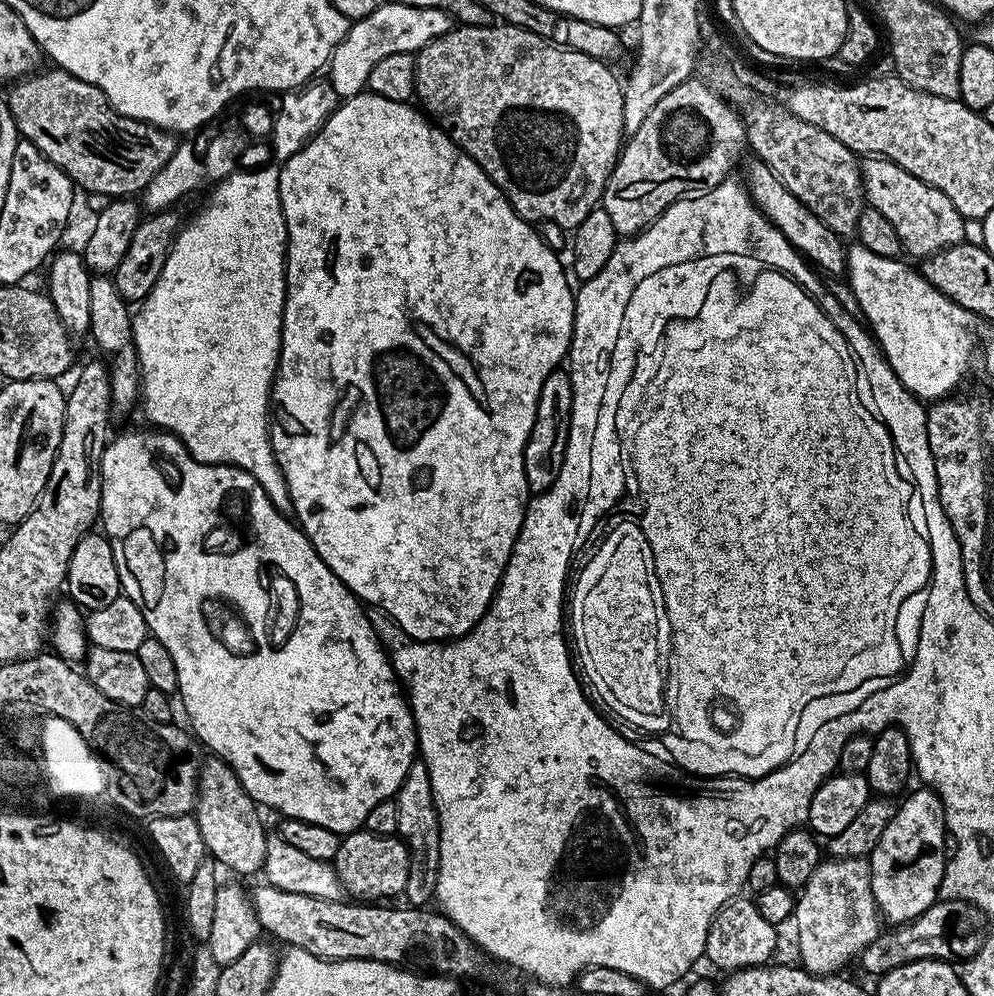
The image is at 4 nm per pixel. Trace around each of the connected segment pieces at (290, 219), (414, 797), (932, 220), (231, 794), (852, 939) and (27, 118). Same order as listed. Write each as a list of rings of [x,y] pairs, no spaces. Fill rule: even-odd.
[[[365,90],[365,91],[363,91],[363,92],[359,92],[359,94],[358,94],[358,95],[357,95],[357,96],[351,96],[351,98],[350,98],[350,99],[349,99],[349,100],[346,100],[346,101],[344,101],[344,103],[343,103],[343,104],[341,104],[341,105],[340,105],[340,107],[338,107],[338,108],[336,108],[336,109],[335,109],[335,110],[334,110],[334,114],[333,114],[333,115],[332,115],[332,116],[331,116],[331,118],[330,118],[330,119],[329,119],[329,120],[328,120],[328,121],[327,121],[327,122],[325,122],[325,124],[323,124],[323,126],[321,126],[321,128],[320,128],[320,130],[319,130],[319,132],[317,132],[317,133],[316,133],[316,135],[315,135],[315,136],[313,136],[313,137],[312,137],[312,139],[311,139],[311,140],[309,140],[309,141],[308,141],[308,143],[307,143],[307,144],[305,144],[305,145],[304,145],[304,148],[303,148],[303,149],[302,149],[302,150],[298,150],[298,151],[297,151],[297,152],[296,152],[296,153],[294,153],[294,155],[293,155],[293,156],[292,156],[292,157],[291,157],[291,158],[290,158],[290,159],[288,159],[288,160],[285,160],[285,161],[283,161],[283,163],[281,163],[281,164],[280,164],[280,165],[279,165],[279,170],[280,170],[280,201],[281,201],[281,202],[282,202],[282,214],[283,214],[283,215],[284,215],[284,221],[285,221],[285,222],[286,222],[286,230],[287,230],[287,231],[288,231],[288,255],[287,255],[287,257],[286,257],[286,263],[285,263],[285,266],[284,266],[284,277],[285,277],[285,278],[286,278],[286,298],[285,298],[285,299],[284,299],[284,321],[283,321],[283,322],[282,322],[282,342],[281,342],[281,343],[280,343],[280,364],[279,364],[279,365],[278,365],[278,366],[277,366],[277,367],[276,367],[276,380],[275,380],[275,382],[274,382],[274,383],[272,383],[272,402],[271,402],[271,405],[270,405],[270,435],[271,435],[271,437],[272,437],[272,449],[273,449],[273,450],[274,450],[274,454],[275,454],[275,455],[276,455],[276,461],[277,461],[277,462],[278,462],[278,466],[279,466],[279,467],[280,467],[280,469],[281,469],[281,470],[282,470],[282,474],[283,474],[283,475],[284,475],[284,477],[285,477],[285,478],[286,478],[286,486],[287,486],[287,487],[288,487],[288,489],[289,489],[289,490],[290,490],[290,498],[291,498],[291,499],[292,499],[292,512],[293,512],[293,513],[294,513],[294,516],[295,516],[295,519],[296,519],[296,520],[297,520],[297,521],[298,521],[298,524],[299,524],[299,527],[301,527],[301,528],[303,528],[303,529],[304,529],[304,533],[305,533],[305,534],[306,534],[306,535],[308,535],[308,541],[310,541],[310,542],[311,542],[311,543],[312,543],[312,545],[313,545],[313,546],[314,546],[314,550],[315,550],[315,551],[316,551],[316,553],[317,553],[317,554],[319,554],[319,556],[320,556],[320,557],[321,557],[321,558],[322,558],[322,562],[326,562],[326,566],[330,566],[330,570],[331,570],[331,571],[332,571],[332,572],[333,572],[333,573],[334,573],[334,574],[335,574],[335,576],[336,576],[336,577],[337,577],[337,578],[339,578],[339,579],[340,579],[340,581],[342,581],[342,582],[343,582],[343,583],[344,583],[344,584],[345,584],[345,586],[347,586],[347,587],[348,587],[348,589],[349,589],[349,590],[351,590],[351,592],[353,592],[353,593],[354,593],[354,595],[355,595],[355,596],[356,596],[356,598],[357,598],[357,600],[359,600],[359,601],[361,601],[361,602],[363,602],[363,603],[364,603],[364,604],[365,604],[365,605],[368,605],[368,606],[371,606],[371,607],[373,607],[373,608],[378,608],[378,609],[380,609],[380,611],[381,611],[381,612],[383,612],[383,613],[384,613],[384,615],[385,615],[385,616],[391,616],[391,618],[392,618],[392,621],[394,621],[394,623],[395,623],[395,624],[396,624],[396,625],[398,625],[398,627],[400,627],[400,629],[402,629],[402,630],[403,630],[403,632],[404,632],[404,633],[405,633],[405,634],[407,634],[407,636],[410,636],[410,637],[412,637],[412,639],[413,639],[413,640],[423,640],[423,641],[425,641],[425,642],[447,642],[447,641],[449,641],[449,640],[454,640],[454,639],[456,639],[456,637],[458,637],[458,636],[465,636],[465,634],[467,634],[467,633],[468,633],[468,632],[470,632],[470,631],[472,631],[472,628],[473,628],[473,626],[474,626],[474,625],[475,625],[475,624],[476,624],[476,623],[478,623],[478,622],[479,622],[479,621],[480,621],[480,620],[481,620],[481,618],[483,618],[483,616],[484,616],[484,614],[485,614],[485,612],[487,612],[487,610],[488,610],[488,607],[489,607],[489,606],[491,606],[491,605],[492,605],[492,597],[493,597],[493,596],[495,596],[495,595],[496,595],[496,587],[498,587],[498,586],[499,586],[499,585],[500,585],[500,579],[501,579],[501,578],[502,578],[502,574],[503,574],[503,573],[504,573],[504,571],[505,571],[505,570],[506,570],[506,566],[507,566],[507,565],[508,565],[508,563],[509,563],[509,562],[510,562],[510,554],[511,554],[511,553],[512,553],[512,551],[513,551],[513,550],[514,550],[514,542],[515,542],[515,541],[516,541],[516,539],[517,539],[517,538],[518,538],[518,534],[519,534],[519,533],[520,533],[520,527],[521,527],[521,526],[522,526],[522,522],[523,522],[523,521],[524,521],[524,510],[525,510],[525,507],[526,507],[526,505],[527,505],[527,503],[528,503],[528,501],[529,501],[529,499],[530,499],[530,493],[529,493],[529,490],[528,490],[528,483],[527,483],[527,482],[526,482],[526,474],[525,474],[525,473],[524,473],[524,447],[525,447],[525,446],[526,446],[526,442],[527,442],[527,441],[528,441],[528,439],[529,439],[529,438],[530,438],[530,430],[531,430],[531,429],[532,429],[532,427],[533,427],[533,426],[534,426],[534,418],[535,418],[535,417],[536,417],[536,407],[537,407],[537,406],[538,406],[538,398],[539,398],[539,397],[540,397],[540,391],[541,391],[541,390],[542,390],[542,382],[546,382],[546,378],[547,378],[547,377],[548,377],[548,375],[550,375],[550,373],[552,373],[552,372],[555,372],[555,371],[557,371],[557,369],[559,369],[559,368],[560,368],[560,367],[561,367],[561,365],[563,365],[563,364],[564,364],[564,363],[565,363],[565,360],[566,360],[566,357],[567,357],[567,355],[568,355],[568,347],[570,347],[570,345],[572,345],[572,323],[573,323],[573,322],[574,322],[574,318],[575,318],[575,317],[576,317],[576,298],[575,298],[575,295],[574,295],[574,288],[573,288],[573,285],[571,285],[571,286],[570,286],[570,285],[568,285],[568,280],[569,280],[569,281],[570,281],[570,276],[569,276],[569,273],[568,273],[568,272],[567,272],[567,271],[566,271],[566,268],[565,268],[565,265],[564,265],[564,268],[563,268],[563,266],[562,266],[562,265],[560,265],[560,260],[559,260],[559,258],[560,258],[560,256],[559,256],[559,255],[558,255],[558,252],[557,252],[557,251],[556,251],[556,250],[554,250],[554,249],[551,249],[551,248],[550,248],[550,246],[548,246],[548,245],[547,245],[547,244],[546,244],[546,242],[545,242],[545,241],[543,241],[543,240],[542,240],[542,238],[541,238],[541,237],[540,237],[540,236],[539,236],[539,235],[538,235],[538,233],[536,233],[536,229],[535,229],[535,227],[533,227],[533,225],[532,225],[532,224],[531,224],[531,223],[529,223],[529,221],[526,221],[526,220],[524,220],[524,219],[523,219],[523,218],[522,218],[522,217],[520,217],[520,216],[519,216],[519,215],[518,215],[518,214],[517,214],[517,213],[516,213],[516,212],[515,212],[515,210],[513,210],[513,208],[512,208],[512,204],[511,204],[511,203],[510,203],[510,201],[509,201],[509,200],[507,200],[507,198],[506,198],[506,197],[504,197],[504,191],[503,191],[503,190],[501,190],[501,189],[500,189],[500,188],[499,188],[499,186],[498,186],[498,185],[497,185],[497,184],[495,184],[495,183],[494,183],[494,182],[493,182],[493,181],[492,181],[492,180],[491,180],[491,178],[490,178],[490,177],[488,177],[488,175],[487,175],[487,174],[485,174],[485,173],[484,173],[484,171],[483,171],[483,170],[482,170],[482,166],[478,166],[478,162],[477,162],[477,161],[476,161],[476,160],[475,160],[475,159],[474,159],[474,158],[470,158],[470,157],[469,157],[469,156],[468,156],[468,155],[467,155],[467,154],[466,154],[466,153],[464,153],[464,151],[462,151],[462,149],[460,149],[460,148],[459,148],[459,147],[458,147],[458,145],[456,145],[456,144],[455,144],[455,143],[454,143],[454,141],[453,141],[453,140],[452,140],[452,139],[450,139],[450,138],[449,138],[449,137],[448,137],[448,135],[447,135],[447,134],[445,134],[445,132],[444,132],[444,131],[443,131],[443,130],[442,130],[442,129],[441,129],[441,128],[440,128],[440,127],[438,127],[438,126],[434,126],[434,124],[433,124],[433,121],[432,121],[432,120],[431,120],[431,119],[429,119],[429,117],[428,117],[428,116],[427,116],[427,115],[425,115],[425,113],[424,113],[424,112],[423,112],[423,111],[421,111],[421,109],[420,109],[420,108],[419,108],[419,107],[416,107],[416,108],[417,108],[417,109],[416,109],[416,108],[411,108],[411,107],[412,107],[412,106],[413,106],[413,105],[412,105],[412,104],[411,104],[411,103],[408,103],[408,102],[394,102],[394,101],[393,101],[393,100],[391,100],[391,99],[390,99],[390,98],[382,98],[382,97],[381,97],[381,96],[379,96],[379,95],[378,95],[378,94],[374,94],[374,93],[373,93],[373,92],[369,92],[369,91],[367,91],[367,90]]]
[[[417,758],[406,770],[406,778],[394,797],[398,806],[396,835],[404,841],[410,854],[410,870],[406,878],[403,899],[412,906],[424,906],[435,897],[440,865],[440,823],[434,806],[434,790],[430,786],[430,774],[423,759]]]
[[[868,156],[865,161],[860,164],[860,181],[864,184],[867,203],[874,210],[882,210],[882,215],[898,230],[907,255],[927,258],[963,241],[965,219],[942,190],[934,190],[934,186],[914,178],[914,174],[883,156]]]
[[[223,758],[208,759],[200,766],[200,795],[196,797],[194,813],[207,855],[217,865],[224,867],[225,864],[230,871],[240,876],[259,873],[264,867],[269,837],[260,821],[261,809],[242,786],[236,771]]]
[[[831,858],[821,861],[818,869],[814,870],[813,877],[801,889],[797,897],[796,908],[793,912],[793,925],[798,932],[800,945],[801,967],[816,976],[835,975],[839,973],[855,955],[861,955],[864,947],[880,933],[879,908],[873,896],[871,863],[866,859]]]
[[[52,66],[49,69],[49,72],[40,70],[15,81],[7,89],[8,109],[16,123],[17,133],[38,146],[40,153],[50,158],[54,166],[61,168],[77,189],[85,188],[103,198],[132,198],[143,193],[150,178],[154,178],[154,174],[158,174],[158,170],[170,162],[178,143],[177,137],[152,124],[126,118],[120,112],[115,112],[112,103],[102,90],[98,90],[98,86],[90,86],[90,82],[82,82],[82,78],[62,68]]]

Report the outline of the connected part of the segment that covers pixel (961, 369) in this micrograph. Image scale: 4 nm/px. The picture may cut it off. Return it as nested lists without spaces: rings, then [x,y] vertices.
[[[859,242],[853,243],[848,248],[848,271],[846,273],[846,281],[854,292],[854,297],[858,298],[858,303],[862,308],[862,314],[865,315],[867,327],[873,336],[876,337],[876,343],[884,352],[884,357],[888,359],[888,364],[894,370],[896,378],[902,382],[902,386],[906,386],[906,390],[910,390],[913,396],[924,402],[935,402],[951,397],[952,392],[964,380],[964,375],[968,372],[968,367],[972,364],[972,351],[976,348],[976,336],[972,333],[971,324],[974,323],[974,317],[962,306],[958,306],[950,298],[946,298],[946,294],[939,292],[931,282],[926,279],[923,271],[911,268],[908,264],[903,264],[900,258],[882,258],[882,254],[873,254],[871,250],[866,250],[866,246],[862,246]]]

